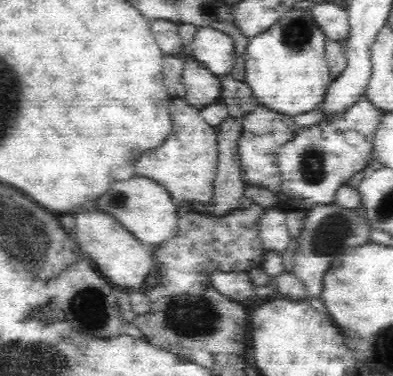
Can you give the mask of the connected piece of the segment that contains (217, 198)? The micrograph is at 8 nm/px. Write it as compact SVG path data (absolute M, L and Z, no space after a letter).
M228 114L218 125L217 172L213 181L212 197L207 201L206 211L224 215L240 208L240 199L245 192L241 183L239 138L243 133L244 115Z

